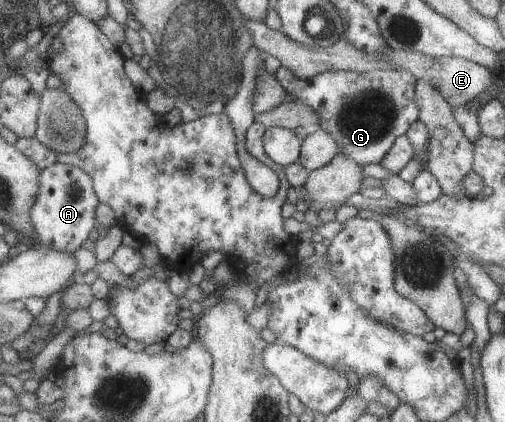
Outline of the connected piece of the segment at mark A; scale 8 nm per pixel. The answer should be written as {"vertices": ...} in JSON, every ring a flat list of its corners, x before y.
{"vertices":[[57,163,42,169,40,191,36,194,36,203,31,213,39,242,52,250,73,254,90,238,90,232,96,229,96,208,100,203,92,176,82,168]]}

